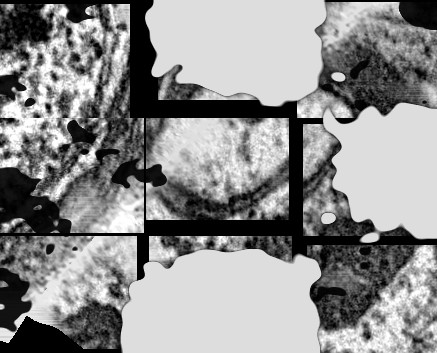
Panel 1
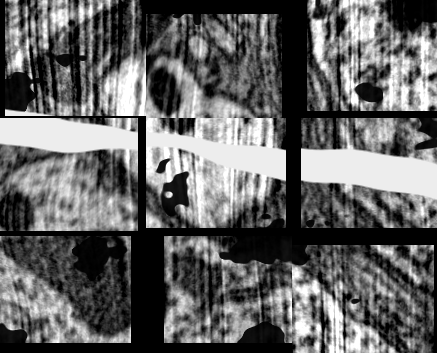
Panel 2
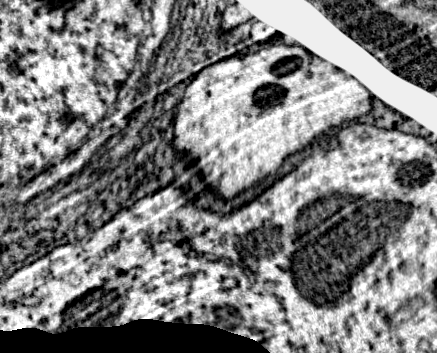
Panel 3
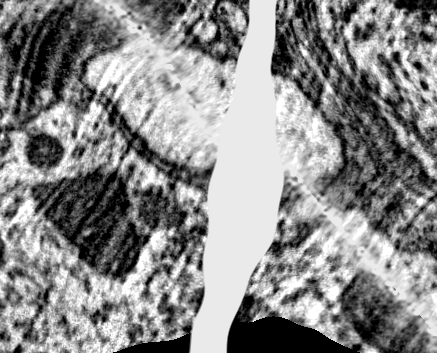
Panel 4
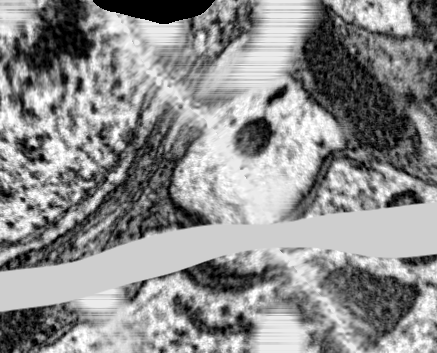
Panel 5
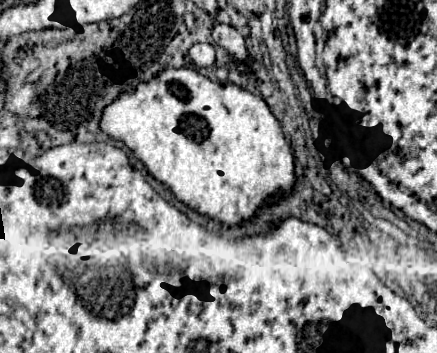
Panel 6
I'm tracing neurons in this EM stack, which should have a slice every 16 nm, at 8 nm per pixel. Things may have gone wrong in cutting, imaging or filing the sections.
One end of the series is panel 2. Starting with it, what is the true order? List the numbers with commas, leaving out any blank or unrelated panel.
2, 3, 6, 4, 1, 5

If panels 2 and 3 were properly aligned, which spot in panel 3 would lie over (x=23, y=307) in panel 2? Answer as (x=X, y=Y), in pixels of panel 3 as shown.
(x=400, y=300)

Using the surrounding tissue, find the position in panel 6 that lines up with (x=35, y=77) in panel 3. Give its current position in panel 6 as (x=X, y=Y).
(x=426, y=113)

